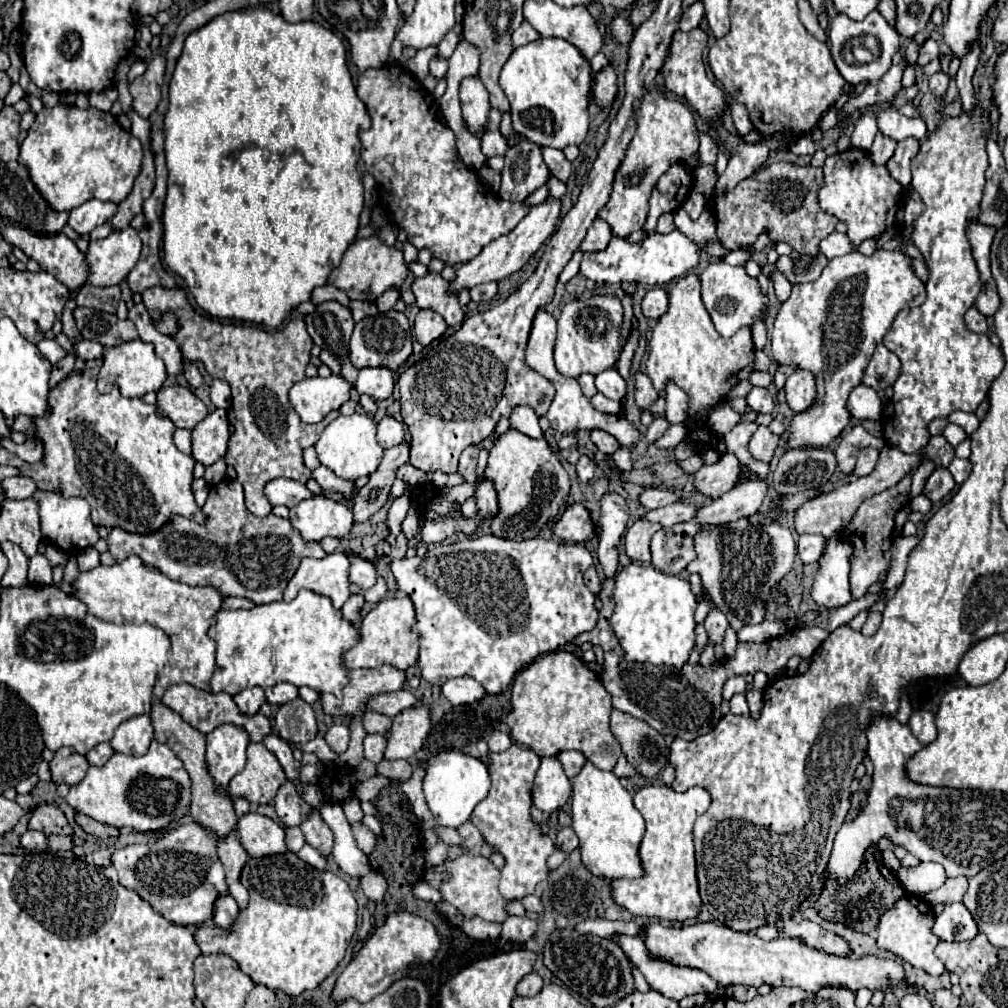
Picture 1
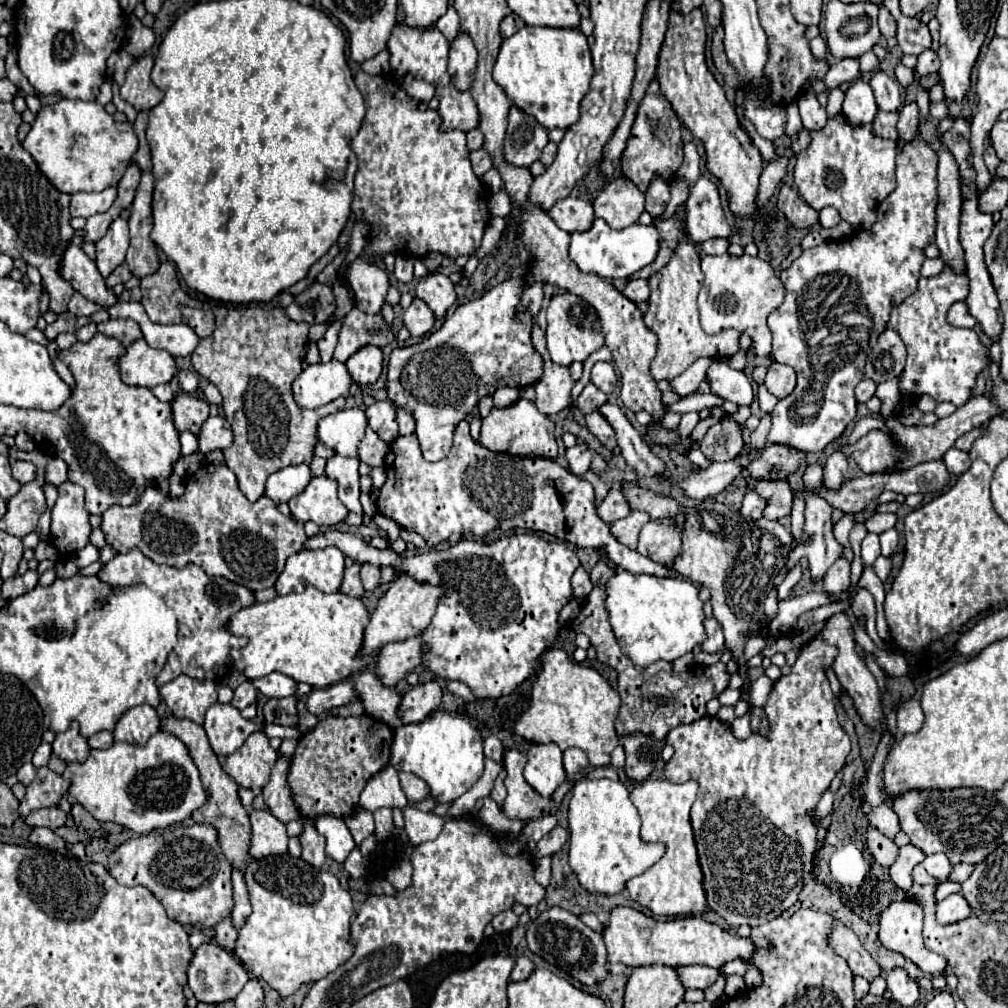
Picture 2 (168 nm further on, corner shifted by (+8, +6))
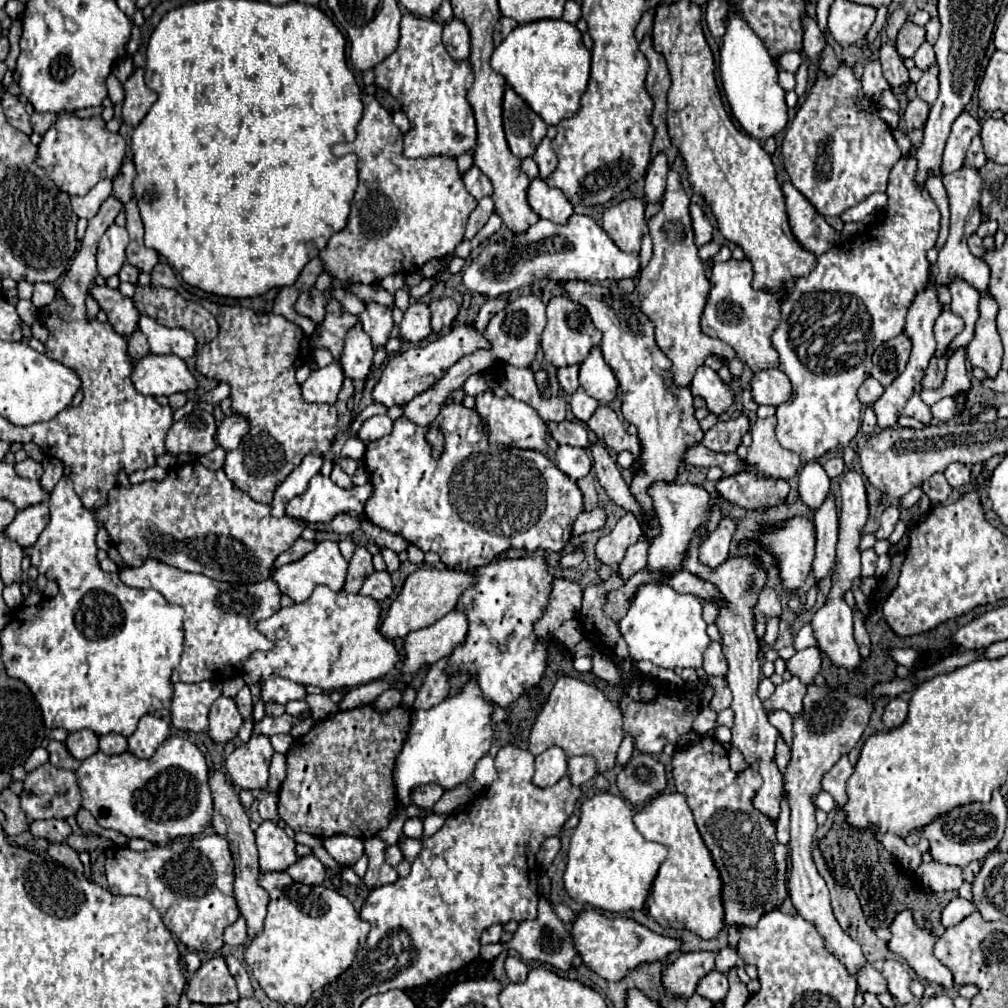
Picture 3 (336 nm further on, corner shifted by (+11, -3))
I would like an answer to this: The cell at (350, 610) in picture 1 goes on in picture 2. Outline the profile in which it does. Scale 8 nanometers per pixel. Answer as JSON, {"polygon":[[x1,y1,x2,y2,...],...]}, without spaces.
{"polygon":[[353,564,349,568,345,568,345,578,343,578,343,584,341,584,341,592,347,594,347,596,355,596,355,598,361,598,363,596,363,584,361,584,361,578,359,578,359,570,361,570,361,564]]}

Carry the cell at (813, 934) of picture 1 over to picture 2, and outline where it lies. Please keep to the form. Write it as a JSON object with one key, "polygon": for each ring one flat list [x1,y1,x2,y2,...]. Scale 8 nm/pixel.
{"polygon":[[835,924,835,930,831,932,831,946,841,958,845,958,855,976,863,976,867,982,873,982,881,974,879,964,863,948,863,944,859,942,859,938,851,928]]}

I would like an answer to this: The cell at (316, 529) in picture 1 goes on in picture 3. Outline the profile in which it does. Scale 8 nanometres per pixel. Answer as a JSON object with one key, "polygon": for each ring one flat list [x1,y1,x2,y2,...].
{"polygon":[[316,475,312,477,308,489,286,505,286,515,312,523,330,523,338,513,348,513,352,517,360,515,370,497,372,483,342,489,332,483,330,477]]}

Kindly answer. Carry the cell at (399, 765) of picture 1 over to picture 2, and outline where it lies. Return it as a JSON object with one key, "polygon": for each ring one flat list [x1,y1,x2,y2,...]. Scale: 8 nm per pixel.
{"polygon":[[399,772,399,778,401,778,401,788,403,788,409,802,423,802,423,800,429,798,431,790,419,776]]}

